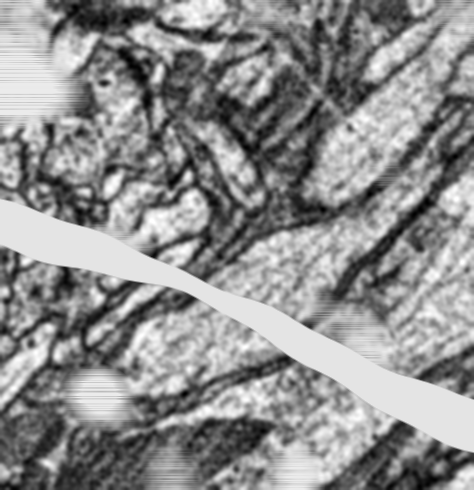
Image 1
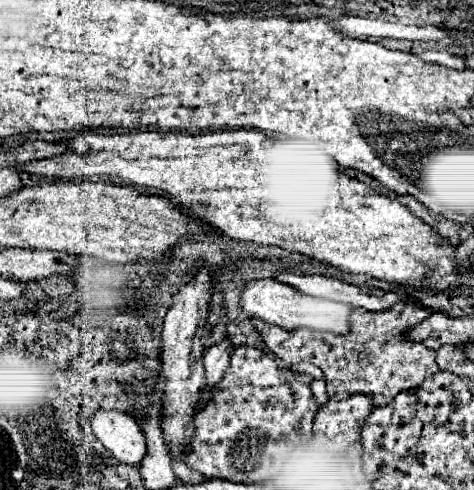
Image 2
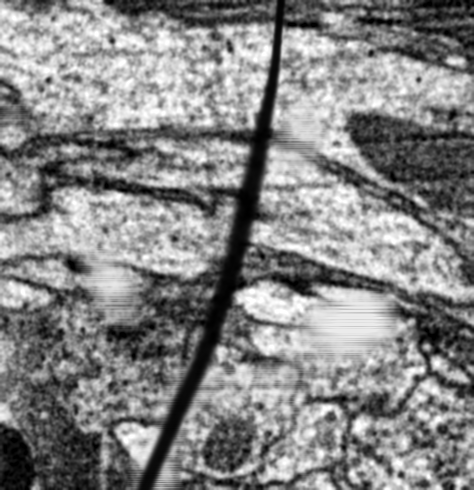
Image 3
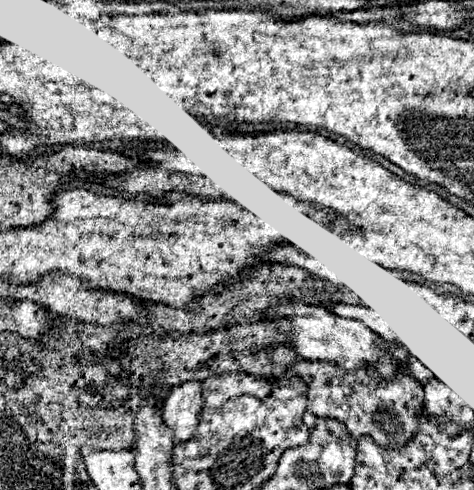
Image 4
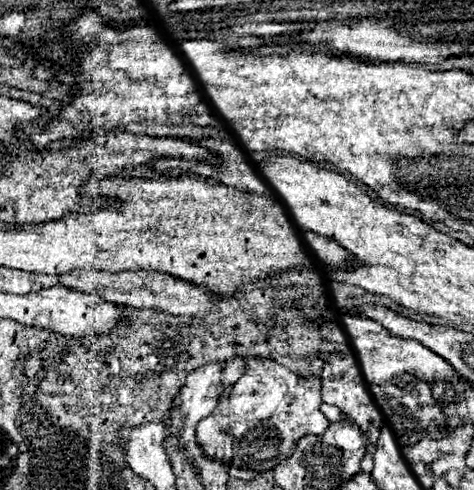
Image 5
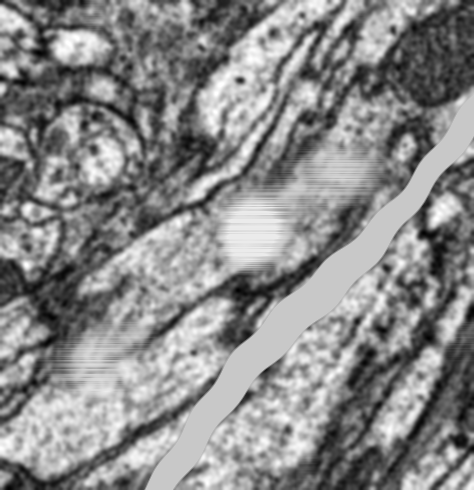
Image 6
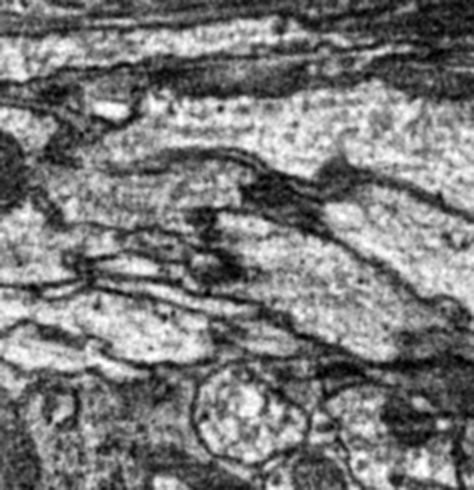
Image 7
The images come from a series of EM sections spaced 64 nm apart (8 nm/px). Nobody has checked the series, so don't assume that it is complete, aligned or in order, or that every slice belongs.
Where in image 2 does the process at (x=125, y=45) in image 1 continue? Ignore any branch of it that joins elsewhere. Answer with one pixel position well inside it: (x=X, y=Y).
(x=190, y=477)

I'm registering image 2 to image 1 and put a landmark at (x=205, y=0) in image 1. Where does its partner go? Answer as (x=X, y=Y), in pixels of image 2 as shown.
(x=95, y=428)

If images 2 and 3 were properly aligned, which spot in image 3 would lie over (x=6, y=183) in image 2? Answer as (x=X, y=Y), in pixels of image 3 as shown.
(x=11, y=184)

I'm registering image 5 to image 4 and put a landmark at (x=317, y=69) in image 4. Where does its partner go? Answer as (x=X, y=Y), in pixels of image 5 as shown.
(x=294, y=93)

